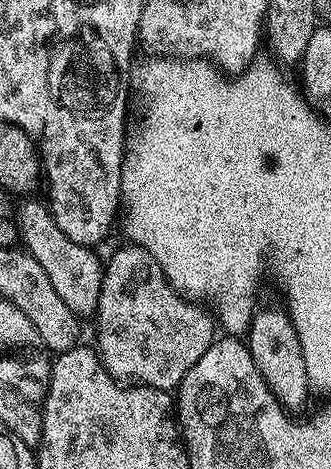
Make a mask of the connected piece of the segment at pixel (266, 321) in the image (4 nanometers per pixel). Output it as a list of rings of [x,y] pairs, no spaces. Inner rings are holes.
[[[265,306],[256,311],[247,331],[247,345],[259,376],[271,388],[279,404],[290,412],[297,412],[311,395],[307,364],[303,360],[303,347],[299,345],[299,336],[288,309],[277,306]]]

